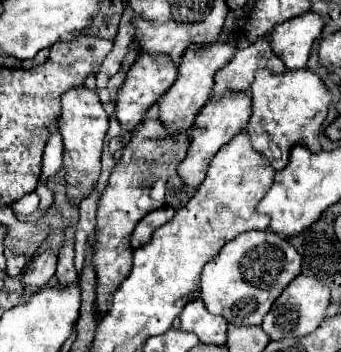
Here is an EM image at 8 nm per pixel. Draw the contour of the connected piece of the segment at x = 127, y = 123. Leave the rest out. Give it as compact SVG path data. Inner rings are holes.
M139 54L137 60L131 64L127 78L117 94L117 108L115 108L115 116L119 118L123 130L133 132L135 126L145 118L145 112L171 88L171 84L177 80L179 70L175 66L175 62L165 56L165 54Z

